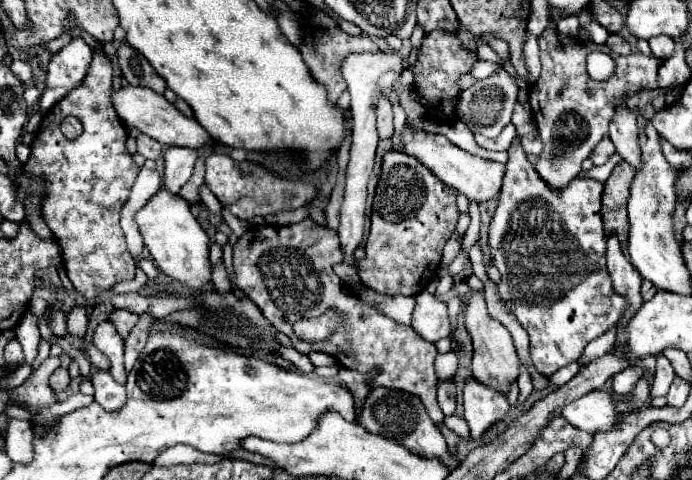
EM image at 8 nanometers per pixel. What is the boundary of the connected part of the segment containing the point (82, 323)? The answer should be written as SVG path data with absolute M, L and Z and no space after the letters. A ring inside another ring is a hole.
M73 308L69 318L67 318L67 332L73 336L73 338L85 338L87 334L87 314L83 308Z

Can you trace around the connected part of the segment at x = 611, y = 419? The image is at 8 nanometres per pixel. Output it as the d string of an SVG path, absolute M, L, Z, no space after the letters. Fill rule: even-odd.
M593 390L563 408L563 418L589 434L613 430L619 416L621 412L617 412L615 400L603 390Z

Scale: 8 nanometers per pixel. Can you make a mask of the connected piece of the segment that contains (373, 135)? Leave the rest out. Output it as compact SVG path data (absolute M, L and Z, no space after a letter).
M379 50L375 54L351 54L349 58L345 58L345 66L341 70L343 70L343 78L347 82L347 90L351 94L351 114L353 114L353 134L351 136L353 136L353 142L351 142L351 160L347 166L345 200L341 206L339 242L341 242L341 250L345 254L343 262L349 266L355 266L353 252L357 250L357 246L363 240L367 180L369 180L369 174L371 174L373 164L375 164L375 148L379 142L379 134L377 134L377 126L375 126L375 106L377 106L377 100L381 96L385 96L385 92L389 88L393 88L393 84L397 82L397 78L405 70L405 64L403 64L403 56L399 52Z

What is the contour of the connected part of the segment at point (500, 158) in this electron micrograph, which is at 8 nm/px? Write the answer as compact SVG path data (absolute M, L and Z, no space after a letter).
M417 119L406 121L406 125L413 130L424 130L432 133L440 133L445 135L453 144L459 148L469 152L470 154L480 156L483 159L507 163L509 156L507 151L496 152L485 150L477 145L474 139L474 134L463 124L463 122L442 123L438 124L428 119Z

